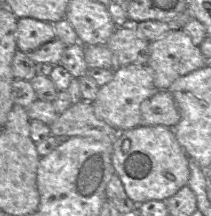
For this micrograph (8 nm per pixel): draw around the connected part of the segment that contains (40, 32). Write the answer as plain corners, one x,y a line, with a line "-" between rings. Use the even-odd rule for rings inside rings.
18,18
16,28
17,50
28,53
55,38
53,24
33,18

